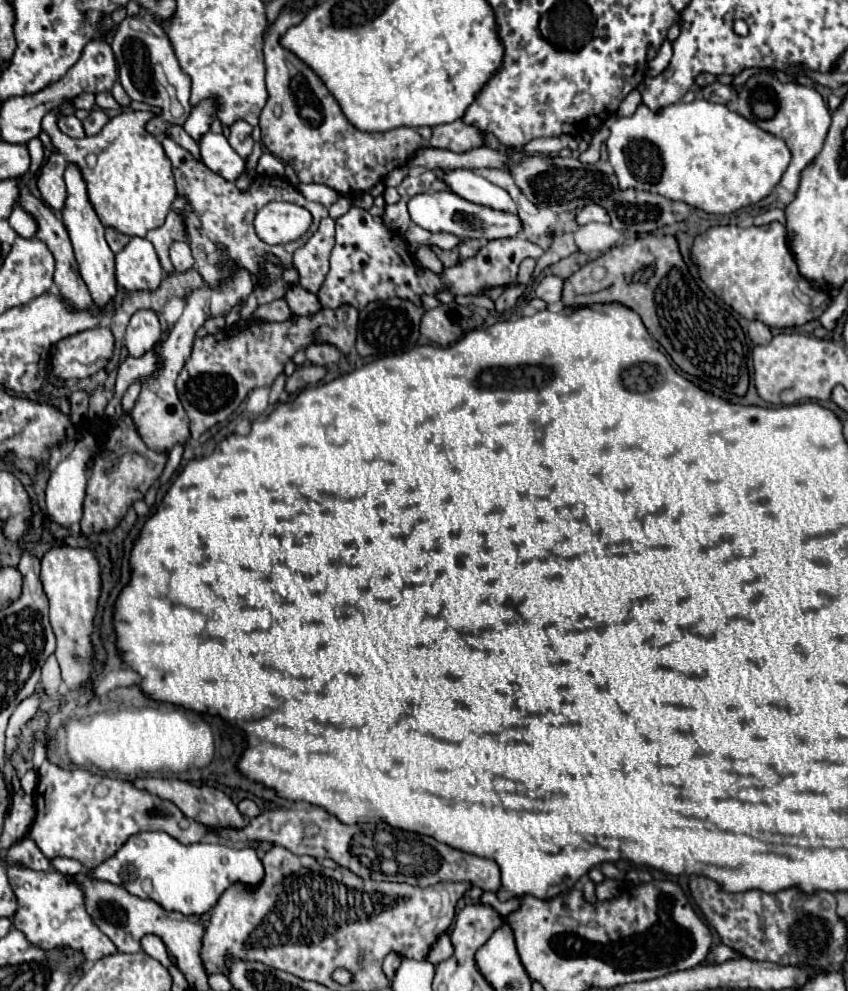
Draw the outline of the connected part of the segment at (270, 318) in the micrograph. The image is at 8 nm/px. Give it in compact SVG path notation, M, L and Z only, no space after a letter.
M281 298L281 300L273 300L269 304L263 304L255 310L253 314L255 320L261 320L261 322L283 322L287 318L291 318L291 310L287 306L287 300Z

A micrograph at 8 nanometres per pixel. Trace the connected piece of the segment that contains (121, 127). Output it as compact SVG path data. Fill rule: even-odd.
M53 108L41 120L41 128L45 134L49 134L55 148L37 174L37 188L41 198L55 212L65 208L67 190L63 172L73 162L81 170L81 176L87 184L89 202L105 228L113 228L129 236L145 236L151 228L161 226L177 192L171 162L165 156L163 146L145 132L145 124L154 117L154 113L147 110L123 110L119 116L109 120L109 124L99 134L89 138L71 138L63 134L55 122L57 113L58 108Z

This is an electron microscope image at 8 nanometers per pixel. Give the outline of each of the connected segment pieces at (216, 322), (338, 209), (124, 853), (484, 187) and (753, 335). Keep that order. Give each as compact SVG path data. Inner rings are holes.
M209 318L209 320L205 320L203 330L199 330L199 338L207 336L207 334L217 334L223 328L225 328L225 318Z
M341 196L335 204L331 204L331 206L329 206L329 216L331 216L333 220L337 220L337 218L339 218L339 216L343 216L349 208L351 208L351 200L349 200L349 198L345 198L345 196Z
M141 832L141 834L133 836L133 838L129 838L125 842L125 846L121 846L121 850L117 850L117 854L113 854L113 858L105 860L99 868L91 870L91 874L95 878L99 878L99 880L109 880L113 884L123 886L131 894L137 894L137 896L157 896L157 902L163 908L183 908L183 910L189 910L189 912L195 912L195 914L203 914L203 912L207 912L219 900L219 896L231 884L243 882L243 884L249 884L249 886L257 886L263 880L263 864L259 860L259 856L255 854L255 850L249 848L249 846L229 848L227 844L219 844L219 842L181 844L173 836L169 836L167 832ZM143 878L149 878L153 882L153 892L151 894L141 890L141 880Z
M463 168L451 170L451 172L443 174L441 178L447 182L451 192L455 192L457 196L461 196L473 204L517 214L517 204L513 202L513 198L509 196L507 190L491 184L489 180L485 180L483 176L477 176L471 170L463 170Z
M753 320L749 324L749 338L751 338L753 344L769 344L771 338L773 338L773 334L771 334L771 330L763 322Z

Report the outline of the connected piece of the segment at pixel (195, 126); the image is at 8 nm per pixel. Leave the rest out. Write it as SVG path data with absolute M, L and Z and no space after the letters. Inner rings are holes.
M203 100L199 106L195 106L195 108L191 110L187 122L183 124L185 132L187 132L191 138L199 140L199 138L209 130L211 122L215 120L213 112L215 112L215 102L213 102L213 100Z

